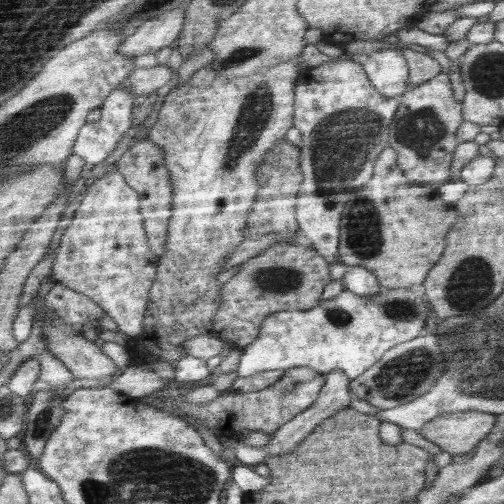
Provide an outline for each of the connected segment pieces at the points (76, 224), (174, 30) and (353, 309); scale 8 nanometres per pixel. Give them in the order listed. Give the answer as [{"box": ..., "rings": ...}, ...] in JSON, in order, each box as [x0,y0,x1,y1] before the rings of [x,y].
[{"box":[50,171,159,338],"rings":[[[111,171],[100,180],[90,181],[87,184],[84,200],[76,208],[72,222],[60,237],[50,276],[55,283],[92,299],[118,325],[120,332],[124,332],[129,338],[138,336],[142,332],[146,304],[158,270],[159,256],[149,248],[148,238],[144,236],[138,193],[128,186],[118,172]]]},{"box":[118,7,188,58],"rings":[[[182,7],[168,9],[148,19],[134,33],[130,33],[121,46],[118,46],[118,53],[135,58],[141,54],[154,53],[164,46],[170,46],[179,36],[184,18],[188,18],[188,8]]]},{"box":[238,287,434,380],"rings":[[[382,287],[372,298],[358,297],[344,290],[332,300],[322,299],[318,306],[308,310],[282,310],[270,314],[262,322],[256,341],[243,349],[238,362],[238,377],[250,376],[265,370],[284,370],[296,366],[308,366],[326,374],[330,370],[342,370],[350,380],[360,377],[366,370],[373,368],[393,346],[412,340],[422,333],[426,319],[434,312],[424,297],[416,295],[411,288],[388,289]]]}]

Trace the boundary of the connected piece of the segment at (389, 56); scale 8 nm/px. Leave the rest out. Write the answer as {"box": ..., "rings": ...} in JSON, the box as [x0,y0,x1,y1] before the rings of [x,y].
{"box":[348,48,409,96],"rings":[[[401,48],[377,50],[372,54],[349,54],[348,60],[360,63],[374,88],[383,95],[400,96],[407,88],[409,68]]]}

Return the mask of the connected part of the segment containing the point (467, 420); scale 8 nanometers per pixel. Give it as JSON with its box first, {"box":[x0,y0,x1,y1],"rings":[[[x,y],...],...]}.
{"box":[419,412,497,456],"rings":[[[452,412],[434,418],[419,433],[441,447],[441,452],[455,456],[470,452],[480,440],[488,436],[496,422],[497,415],[488,412]]]}

